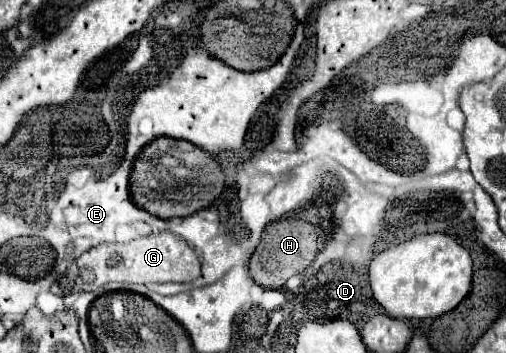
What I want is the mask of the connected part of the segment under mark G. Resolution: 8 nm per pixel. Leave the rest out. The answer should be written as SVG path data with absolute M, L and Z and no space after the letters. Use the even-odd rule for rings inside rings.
M158 233L150 237L140 237L128 243L104 243L94 247L92 251L84 253L74 261L66 261L64 258L60 263L68 275L71 291L92 291L104 283L110 281L124 281L124 283L192 283L200 277L200 259L192 251L192 247L174 237L172 233Z

